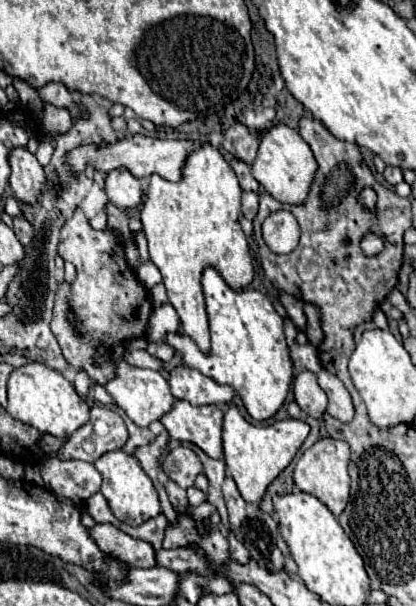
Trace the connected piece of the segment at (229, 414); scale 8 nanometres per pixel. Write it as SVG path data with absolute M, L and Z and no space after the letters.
M235 405L227 407L225 423L223 423L223 449L225 449L225 465L227 473L235 479L239 493L247 503L261 503L267 485L291 463L305 437L309 435L309 425L301 419L281 419L271 425L257 427L243 419Z

